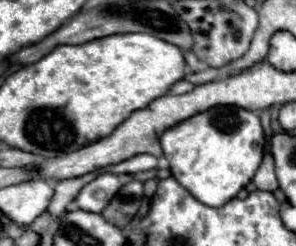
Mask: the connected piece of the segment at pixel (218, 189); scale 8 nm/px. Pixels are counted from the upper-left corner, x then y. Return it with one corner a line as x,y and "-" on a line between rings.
218,106
196,114
160,136
172,176
206,206
224,206
254,178
264,156
264,128
256,112

